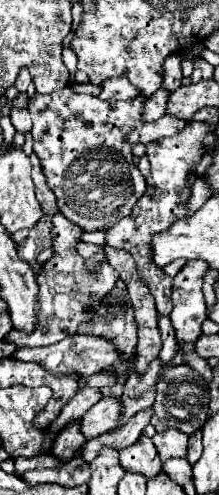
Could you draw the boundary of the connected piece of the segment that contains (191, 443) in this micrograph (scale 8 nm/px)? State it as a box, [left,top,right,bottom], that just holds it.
[186,430,202,466]

